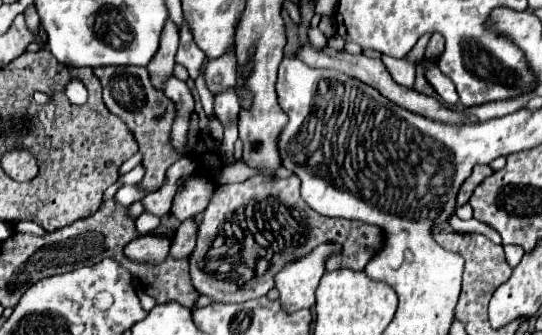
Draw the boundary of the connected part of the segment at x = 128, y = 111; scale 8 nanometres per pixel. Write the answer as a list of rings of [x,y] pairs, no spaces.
[[[94,67],[94,75],[102,81],[104,89],[104,103],[106,107],[118,115],[128,129],[134,133],[134,139],[144,155],[144,167],[146,175],[140,183],[144,191],[158,191],[162,181],[164,181],[164,167],[170,167],[176,163],[180,157],[188,155],[198,141],[198,115],[192,113],[190,119],[190,141],[188,141],[188,151],[186,153],[176,153],[170,145],[170,129],[174,123],[174,103],[160,91],[156,91],[150,83],[148,71],[144,67]]]

